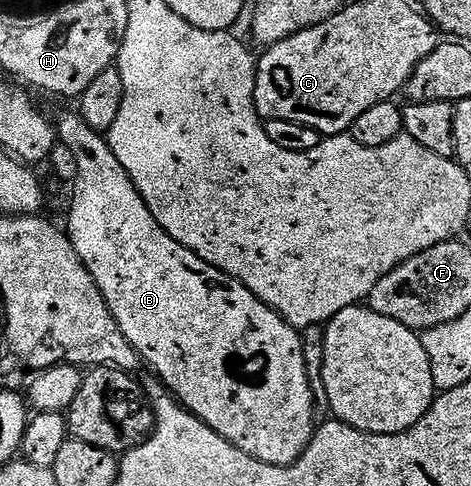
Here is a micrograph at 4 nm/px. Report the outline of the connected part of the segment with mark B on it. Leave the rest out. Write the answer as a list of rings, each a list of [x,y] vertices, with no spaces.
[[[80,113],[61,114],[55,118],[55,129],[60,145],[71,148],[75,155],[75,165],[79,168],[77,179],[71,183],[73,190],[73,203],[69,206],[69,226],[67,233],[79,260],[91,272],[111,316],[119,324],[123,336],[136,348],[138,355],[154,370],[156,377],[163,383],[166,391],[172,394],[186,410],[189,410],[200,422],[206,422],[223,440],[230,442],[235,448],[247,452],[255,460],[266,462],[272,466],[292,466],[301,453],[309,447],[315,433],[315,421],[313,422],[313,386],[309,383],[309,366],[305,363],[305,346],[301,343],[302,335],[297,327],[287,324],[270,306],[264,306],[260,300],[239,280],[235,280],[229,274],[225,274],[219,268],[207,264],[195,252],[183,248],[167,232],[163,232],[161,225],[151,216],[143,196],[135,188],[131,176],[115,160],[115,152],[111,152],[108,141],[98,131],[93,130],[81,118]]]

